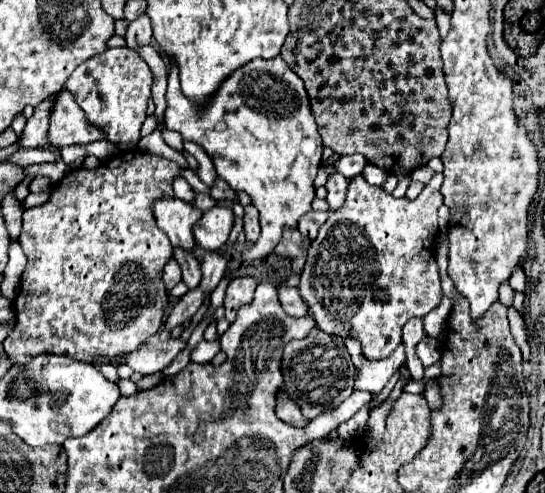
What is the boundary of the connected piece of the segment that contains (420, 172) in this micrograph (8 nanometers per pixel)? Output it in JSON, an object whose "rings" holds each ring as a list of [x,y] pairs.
{"rings":[[[420,166],[411,173],[411,179],[419,181],[424,185],[428,184],[434,175],[434,171],[428,166]]]}

